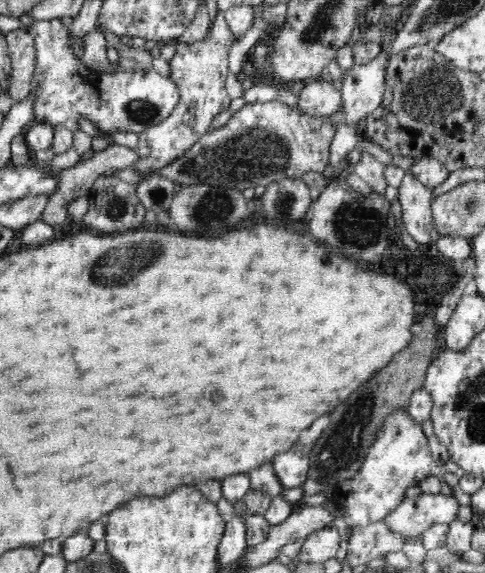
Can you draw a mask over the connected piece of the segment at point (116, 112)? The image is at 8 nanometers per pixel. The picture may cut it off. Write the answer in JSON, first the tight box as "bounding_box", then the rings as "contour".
{"bounding_box":[27,18,179,134],"contour":[[[61,18],[34,20],[27,30],[33,35],[35,47],[36,65],[29,83],[29,96],[33,98],[33,120],[37,123],[49,124],[51,127],[63,126],[74,132],[79,129],[81,117],[108,133],[132,131],[140,134],[148,127],[161,123],[175,109],[179,101],[176,83],[169,76],[159,75],[153,68],[123,69],[119,65],[113,65],[111,71],[94,71],[87,68],[83,59],[77,59],[70,37],[70,27],[65,27]]]}

